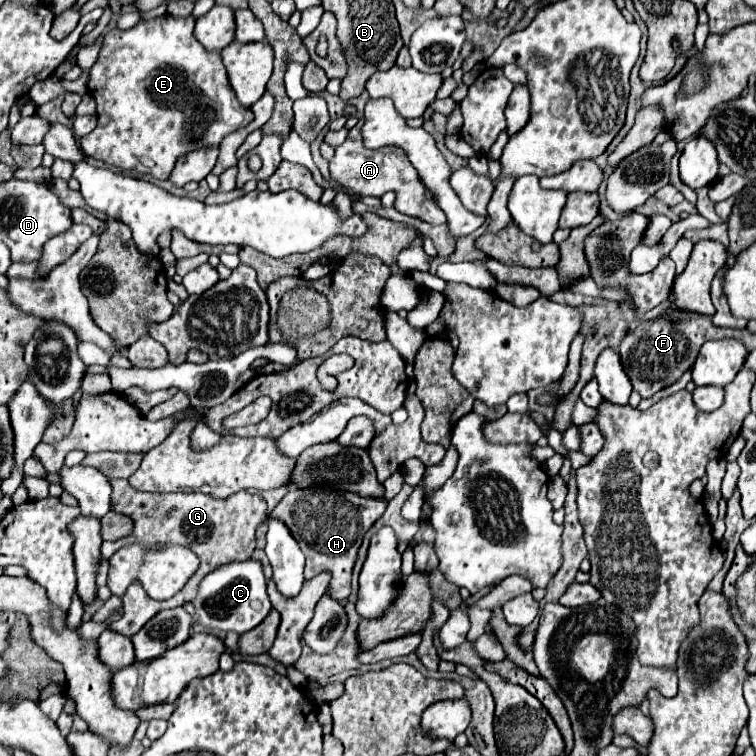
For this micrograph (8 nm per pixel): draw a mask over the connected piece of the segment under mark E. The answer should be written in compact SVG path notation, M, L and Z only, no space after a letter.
M171 14L167 16L161 16L161 18L155 18L155 20L141 20L137 26L129 28L129 30L121 30L121 28L113 28L109 30L105 36L103 36L103 46L99 50L99 56L95 60L95 64L91 66L91 72L89 72L89 82L87 82L87 92L95 98L97 102L97 128L87 134L85 138L81 138L81 150L87 154L87 156L93 156L93 158L99 158L103 160L105 164L111 164L115 168L121 168L121 170L137 170L137 172L143 172L143 174L151 174L155 176L157 180L167 180L169 172L173 170L175 162L179 156L183 154L189 154L193 150L201 150L201 148L217 148L223 140L223 136L247 126L251 120L253 120L253 112L249 108L243 108L237 98L235 98L235 92L227 80L227 72L225 72L225 66L221 62L221 56L217 52L207 52L203 48L203 44L195 38L193 34L193 26L195 26L195 18L193 16L185 16L185 18L175 18Z

